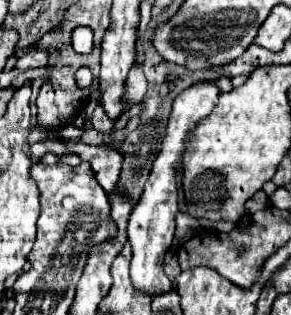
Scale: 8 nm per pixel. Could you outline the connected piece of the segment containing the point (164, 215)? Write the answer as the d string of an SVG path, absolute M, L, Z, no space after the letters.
M199 82L199 84L189 86L175 98L173 112L171 112L171 118L169 118L169 124L165 130L165 138L161 142L161 150L157 154L157 160L153 162L145 190L129 218L127 232L129 232L129 242L133 246L133 258L131 258L131 270L129 270L131 282L133 282L135 290L149 294L151 298L165 294L173 288L171 280L163 272L163 256L171 246L171 240L175 234L175 214L179 212L177 178L175 178L177 166L181 164L181 158L185 156L187 140L189 140L193 126L197 126L199 120L203 120L205 116L211 114L213 106L217 104L217 96L219 96L219 88L215 84Z

